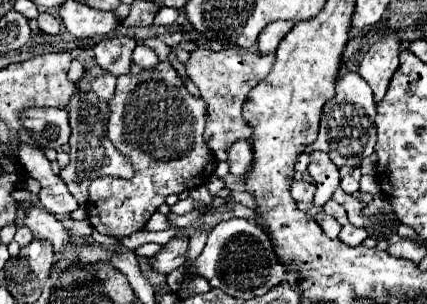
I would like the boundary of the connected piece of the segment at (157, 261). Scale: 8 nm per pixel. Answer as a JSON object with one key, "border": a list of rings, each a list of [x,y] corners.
{"border":[[[176,237],[166,245],[162,245],[162,249],[148,259],[148,265],[158,273],[168,275],[170,271],[186,263],[186,251],[188,251],[188,237]]]}

